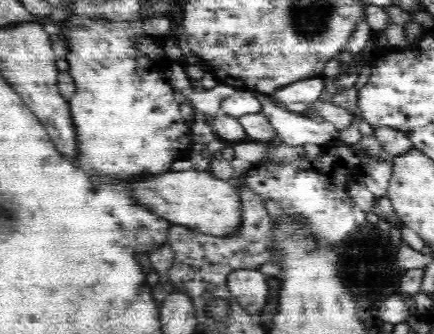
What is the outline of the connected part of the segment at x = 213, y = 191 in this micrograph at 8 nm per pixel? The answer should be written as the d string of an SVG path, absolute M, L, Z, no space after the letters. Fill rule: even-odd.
M184 170L166 174L164 178L148 180L138 186L138 196L150 210L168 218L176 225L190 227L200 234L228 238L239 234L244 220L243 194L235 180L214 178L210 172Z

